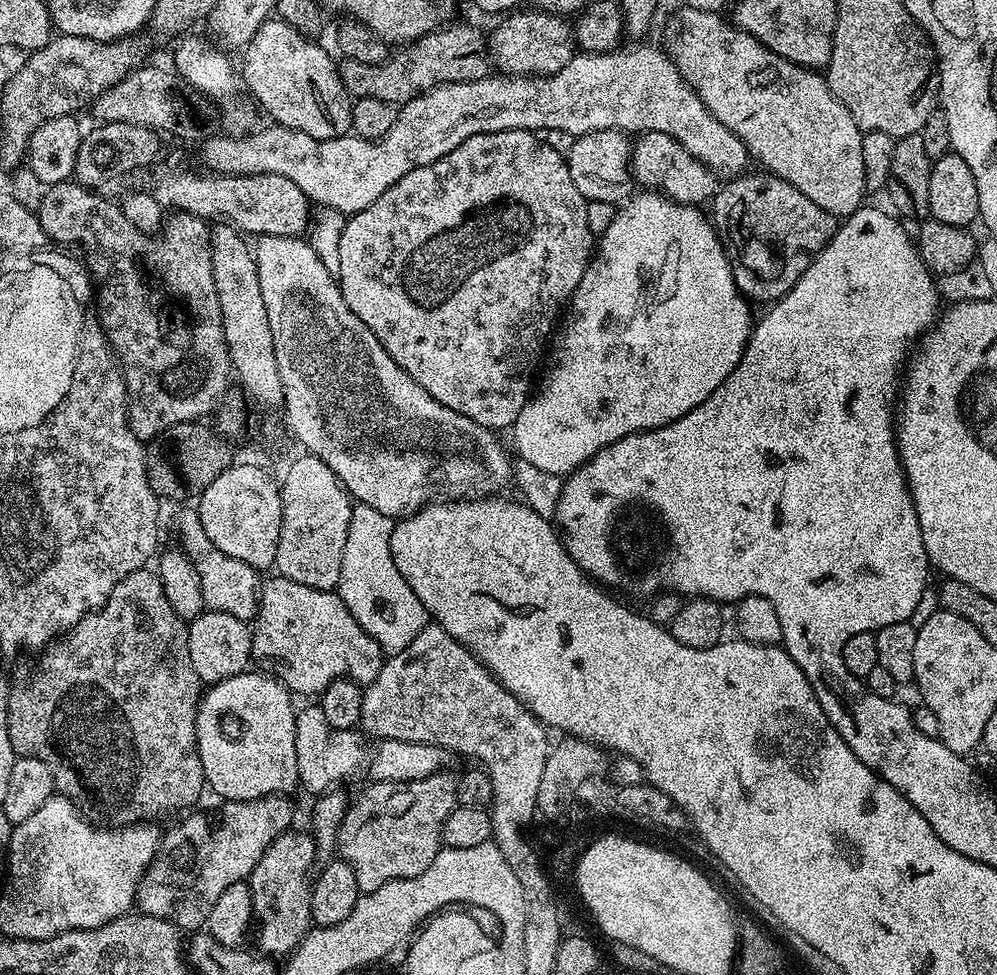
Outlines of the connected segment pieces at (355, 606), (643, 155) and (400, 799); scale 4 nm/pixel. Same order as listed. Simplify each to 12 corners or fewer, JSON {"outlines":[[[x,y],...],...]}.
{"outlines":[[[353,507],[338,585],[386,654],[430,620],[398,574],[393,517]],[[661,132],[635,137],[641,189],[703,205],[717,173]],[[456,780],[369,783],[336,834],[361,893],[440,853]]]}

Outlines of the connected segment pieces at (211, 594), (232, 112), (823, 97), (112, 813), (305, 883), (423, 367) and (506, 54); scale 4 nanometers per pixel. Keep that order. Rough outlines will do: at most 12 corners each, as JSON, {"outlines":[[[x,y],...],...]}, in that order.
{"outlines":[[[199,511],[176,520],[205,609],[255,621],[257,569],[206,538]],[[184,34],[175,71],[201,97],[224,103],[223,131],[257,131],[257,105],[223,47]],[[704,8],[664,36],[763,171],[837,218],[864,133],[817,69]],[[126,574],[8,694],[97,826],[206,792],[189,625]],[[289,830],[246,881],[255,947],[295,952],[313,927],[309,833]],[[466,138],[349,215],[346,306],[511,429],[594,251],[565,153]],[[516,10],[487,37],[506,76],[551,76],[574,55],[569,21]]]}

